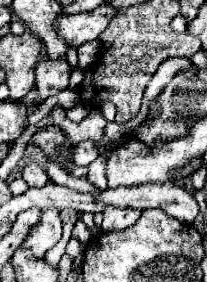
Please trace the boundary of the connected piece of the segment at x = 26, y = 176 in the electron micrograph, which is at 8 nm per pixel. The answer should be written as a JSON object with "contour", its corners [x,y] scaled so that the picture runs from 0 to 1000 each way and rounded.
{"contour":[[[150,574],[111,596],[111,638],[140,652],[140,660],[169,660],[169,667],[208,667],[227,645],[237,645],[237,624],[217,617],[217,603],[179,582],[179,574]]]}

